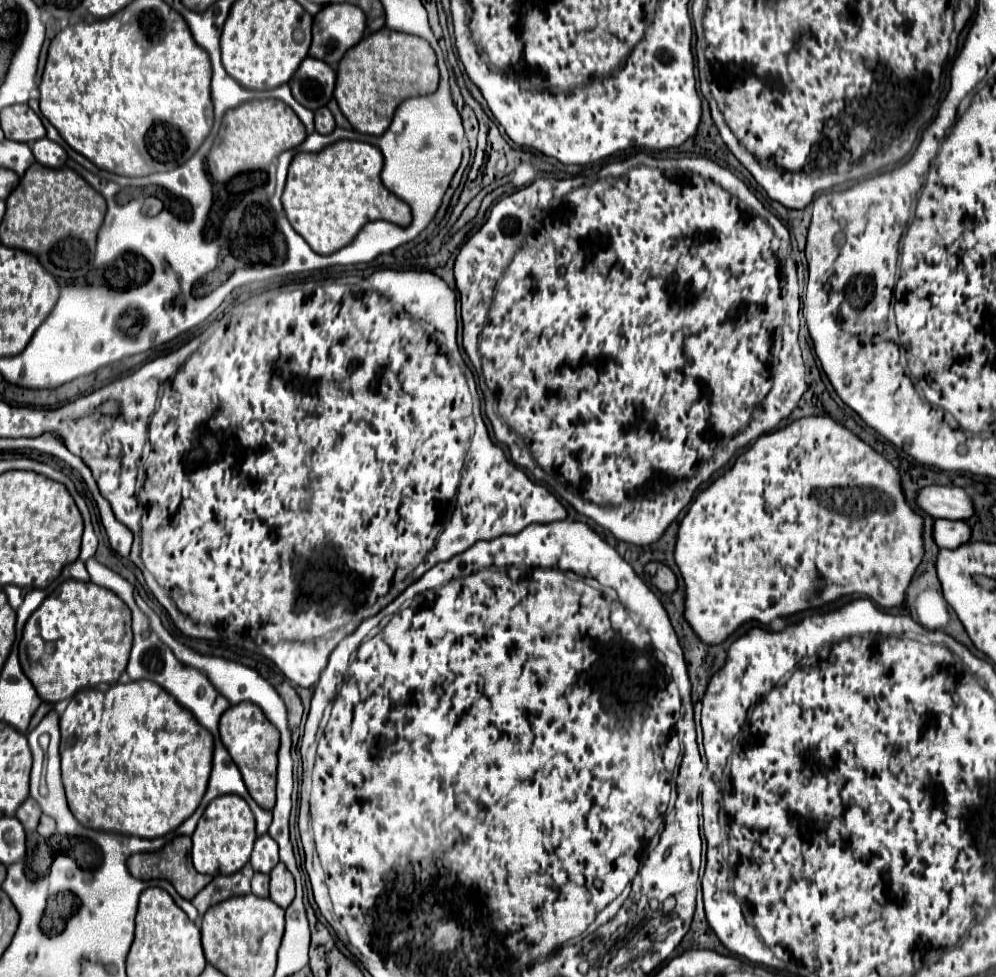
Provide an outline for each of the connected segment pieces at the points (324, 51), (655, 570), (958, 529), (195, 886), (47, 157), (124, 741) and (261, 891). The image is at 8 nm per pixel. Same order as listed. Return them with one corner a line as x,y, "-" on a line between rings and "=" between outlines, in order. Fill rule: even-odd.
352,3
326,5
314,17
310,55
336,69
344,53
364,37
364,31
366,17
360,7
=
650,561
650,563
646,563
644,571
646,571
650,583
654,587
658,587
662,593
672,593
676,589
676,575
664,563
=
936,519
934,521
934,541
938,547
956,549
970,541
972,529
966,521
950,521
950,519
=
178,835
174,837
168,845
164,845
160,851
154,851
154,853
136,853
128,859
128,871
136,877
136,879
142,879
142,881
148,881
148,879
166,879
174,885
174,889
180,893
180,897
184,899
194,899
196,893
200,889
204,889
212,877
210,875
200,875
196,873
196,869
192,867
192,861
190,861
190,837
184,837
184,835
=
48,137
34,141
32,143
32,153
34,153
36,161
46,165
46,167
62,167
68,159
66,151
58,143
50,141
=
132,681
126,685
114,683
106,691
78,691
60,717
60,733
62,781
68,805
84,827
156,839
174,831
184,819
188,819
206,793
212,771
214,739
188,709
152,681
=
256,873
252,879
252,893
258,897
268,897
268,875

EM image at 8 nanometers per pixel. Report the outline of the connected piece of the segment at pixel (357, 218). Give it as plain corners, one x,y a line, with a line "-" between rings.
336,141
334,145
328,145
320,153
298,153
288,169
286,187
282,193
282,205
286,211
288,221
304,237
304,241
320,255
332,255
334,251
340,251
342,247
350,245
352,239
358,235
358,231
370,223
370,221
390,221
398,227
408,227
412,223
412,213
408,203
398,199
394,193
390,193
382,179
380,171
384,165
382,151
370,143
362,141

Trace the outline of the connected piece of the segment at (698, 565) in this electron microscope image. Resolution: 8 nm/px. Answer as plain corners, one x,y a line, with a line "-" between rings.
802,417
786,427
780,427
772,433
766,433
758,437
736,461
734,465
724,471
714,483
710,483
706,489
702,489
696,499
692,501
688,513
680,521
678,533
676,533
676,545
674,545
674,561
680,569
682,581
684,581
684,619
700,637
704,645
720,645
724,643
732,633
736,633
744,623
758,621
762,625
770,625
776,617
790,617
796,613
802,613
810,609
810,599
818,595
818,577
822,567
834,567
834,599
836,601
844,595
860,595
866,599
872,599
884,609
898,607
904,601
904,593
912,581
912,575
916,573
918,565
922,563
924,557
924,519
908,505
904,491
902,491
902,481
900,473
896,467
884,459
880,453
876,453
870,445
866,445
856,433
848,431
840,423
836,423
830,417

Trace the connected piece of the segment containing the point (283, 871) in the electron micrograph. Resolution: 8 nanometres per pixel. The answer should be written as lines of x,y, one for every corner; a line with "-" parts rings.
278,863
270,873
270,899
282,909
294,899
294,877
284,863

